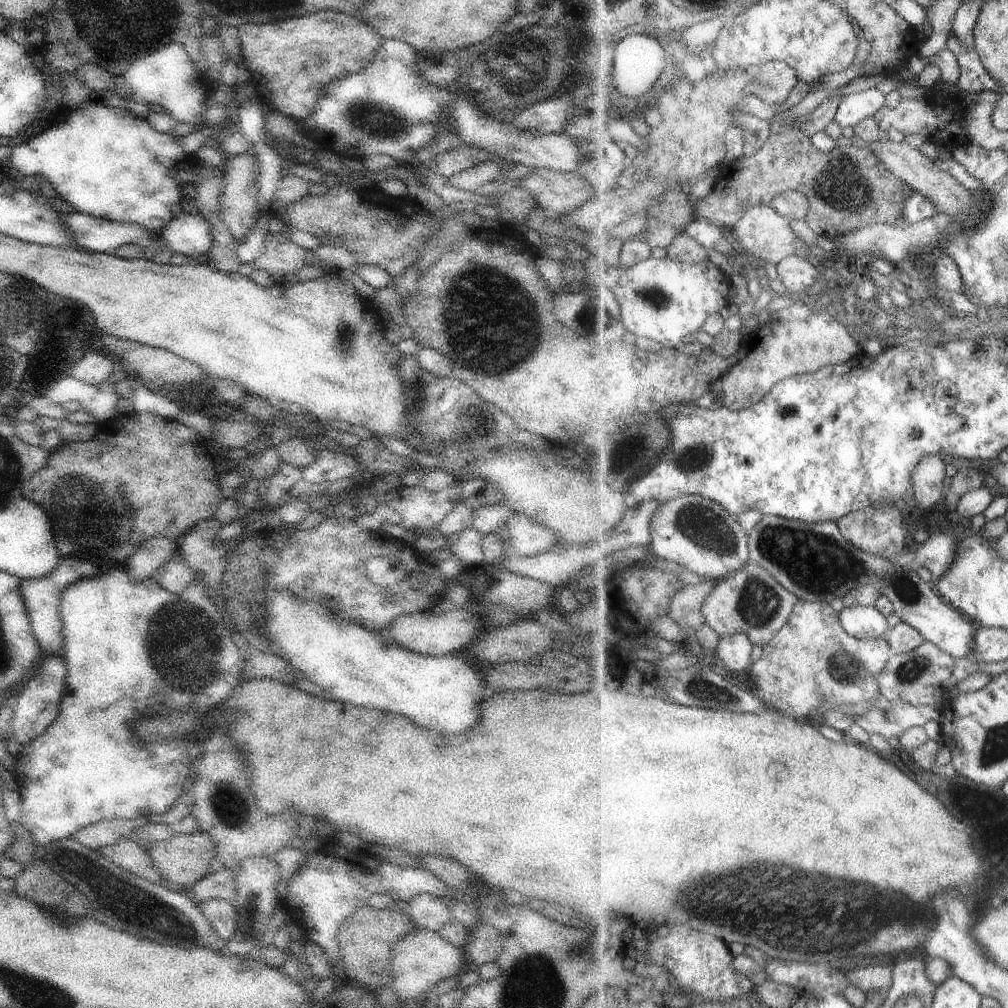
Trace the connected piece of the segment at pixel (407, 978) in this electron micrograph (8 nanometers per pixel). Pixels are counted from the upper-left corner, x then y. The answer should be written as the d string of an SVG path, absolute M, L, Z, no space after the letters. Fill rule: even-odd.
M415 926L404 936L392 950L392 984L395 994L402 1000L414 1000L421 997L422 1003L426 994L430 994L440 982L461 974L469 967L465 951L450 944L440 936L439 931Z

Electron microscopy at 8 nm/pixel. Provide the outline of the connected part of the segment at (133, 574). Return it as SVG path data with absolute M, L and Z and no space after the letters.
M153 536L142 546L138 546L138 550L127 562L130 578L134 578L134 582L142 582L146 578L151 578L156 570L162 570L176 552L176 542L172 542L166 536Z

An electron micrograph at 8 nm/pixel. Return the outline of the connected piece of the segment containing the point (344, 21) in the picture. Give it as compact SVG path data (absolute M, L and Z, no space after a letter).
M322 10L314 14L304 14L300 18L288 18L276 22L240 24L237 28L242 44L242 56L250 71L251 82L260 96L260 102L266 102L272 111L279 111L292 117L296 122L304 121L310 112L316 110L324 90L330 82L364 70L374 60L378 50L383 47L384 38L364 22L359 15L350 15L334 10Z

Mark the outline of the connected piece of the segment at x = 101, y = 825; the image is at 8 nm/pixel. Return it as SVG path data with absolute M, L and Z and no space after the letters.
M138 817L130 819L110 819L109 821L100 821L96 824L85 826L74 834L74 838L84 846L99 851L104 846L120 842L121 839L128 838L132 832L137 831L146 822L147 817Z

